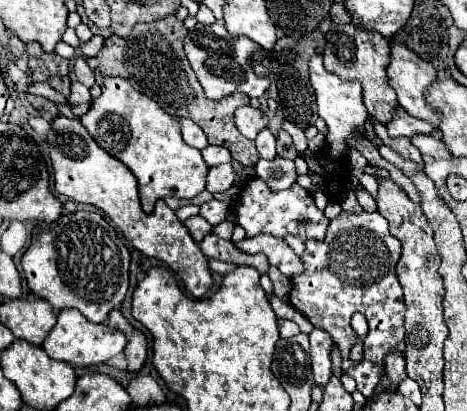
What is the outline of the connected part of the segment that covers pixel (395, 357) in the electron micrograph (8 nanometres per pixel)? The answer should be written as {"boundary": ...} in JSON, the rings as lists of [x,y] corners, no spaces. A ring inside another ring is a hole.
{"boundary":[[[390,351],[390,355],[386,355],[386,375],[394,385],[408,377],[404,369],[404,355],[398,355],[398,351]]]}

